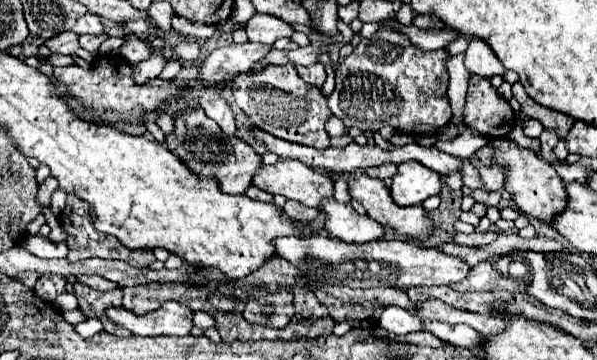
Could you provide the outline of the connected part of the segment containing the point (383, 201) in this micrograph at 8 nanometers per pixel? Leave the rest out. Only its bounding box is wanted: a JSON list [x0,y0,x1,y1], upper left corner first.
[349,174,435,240]

